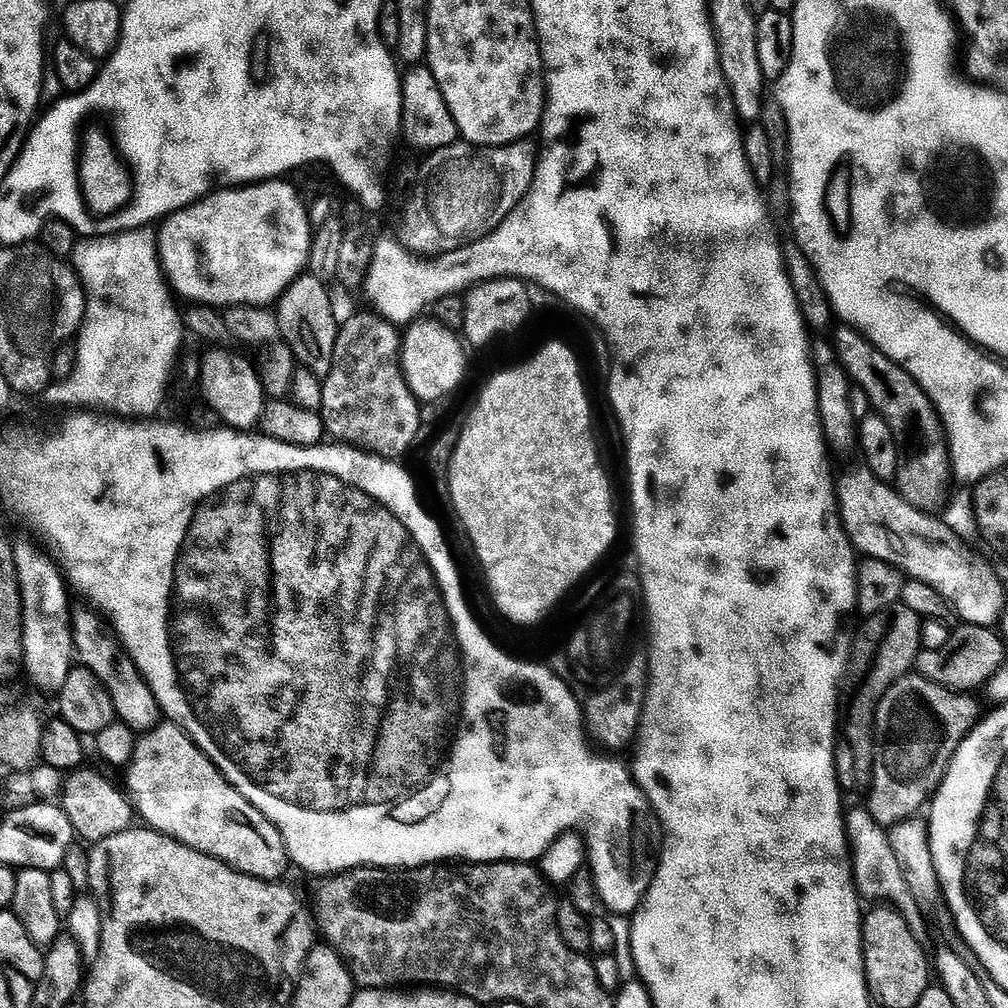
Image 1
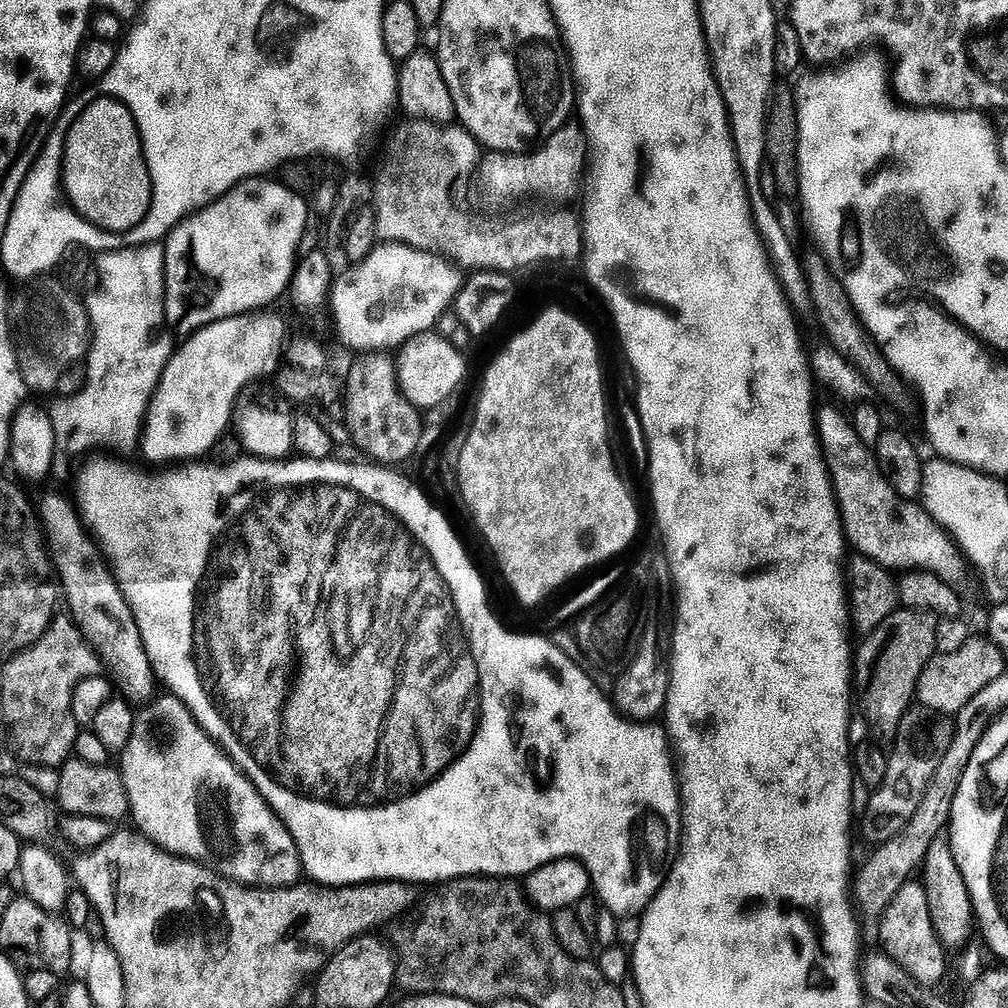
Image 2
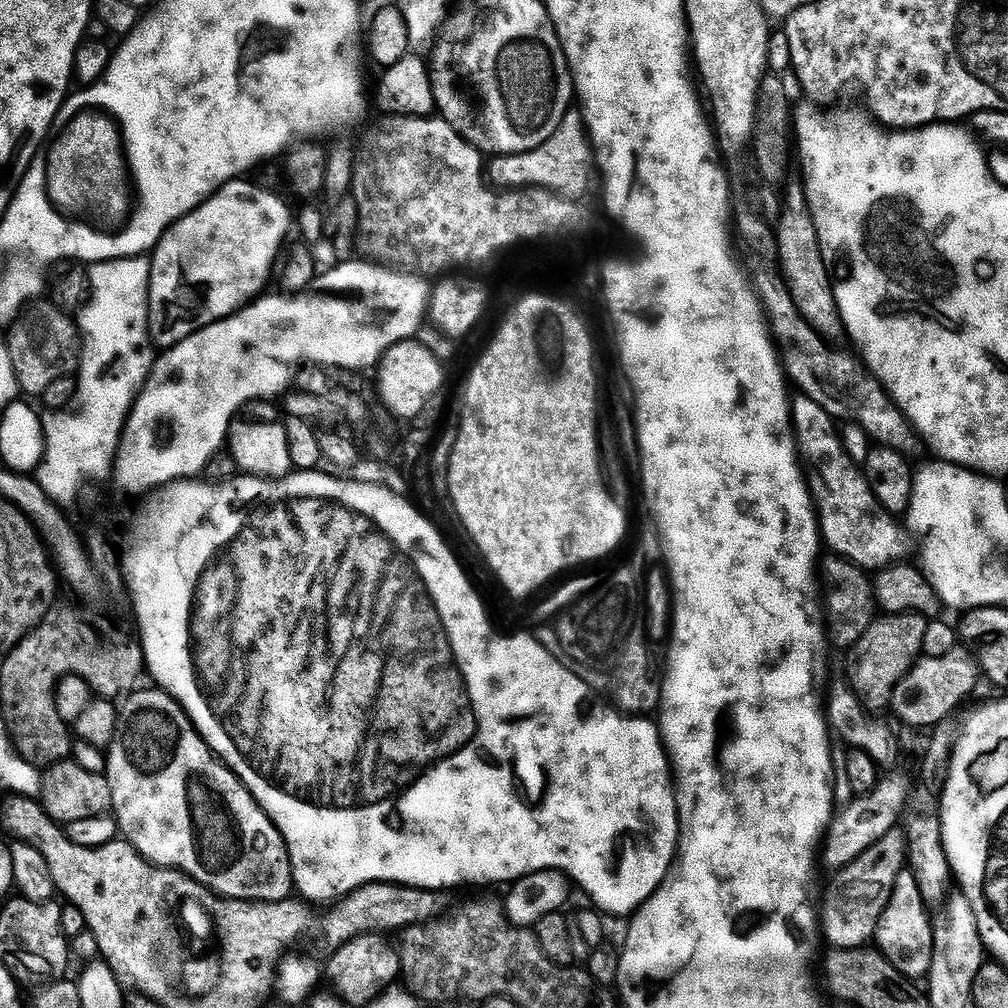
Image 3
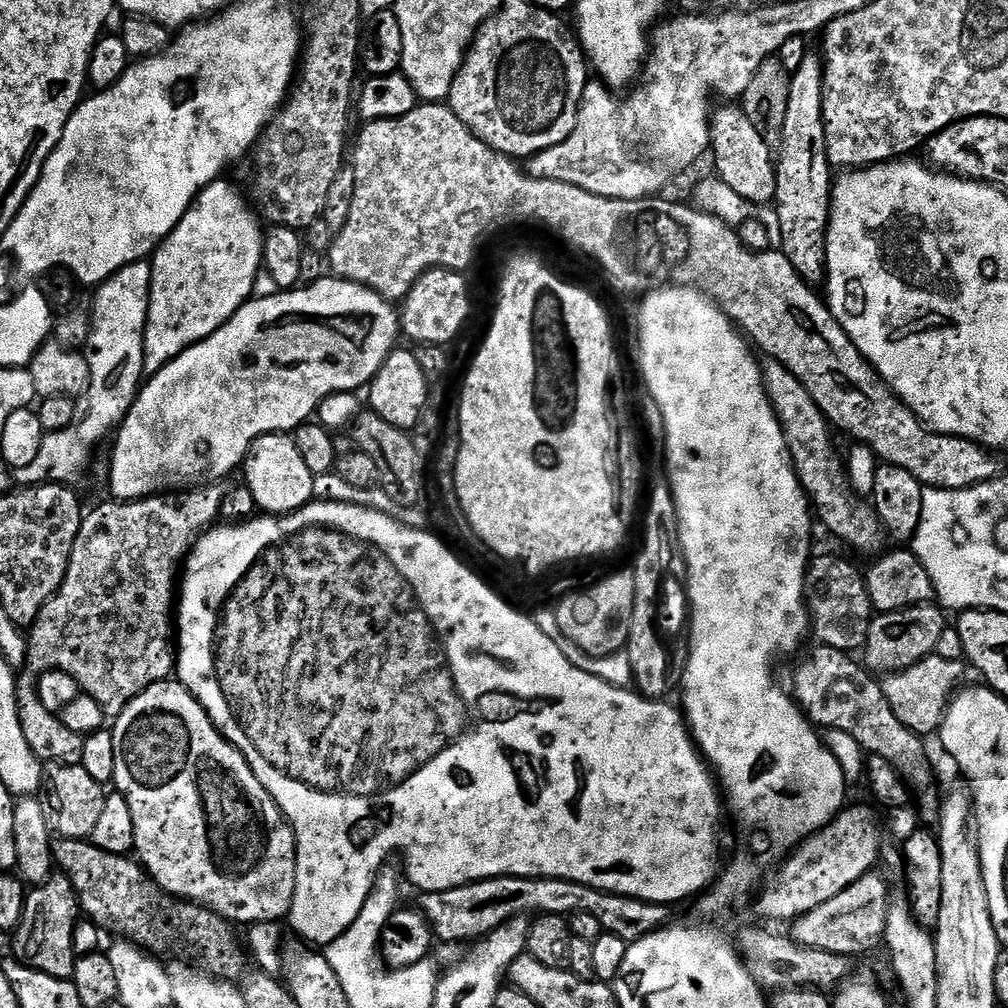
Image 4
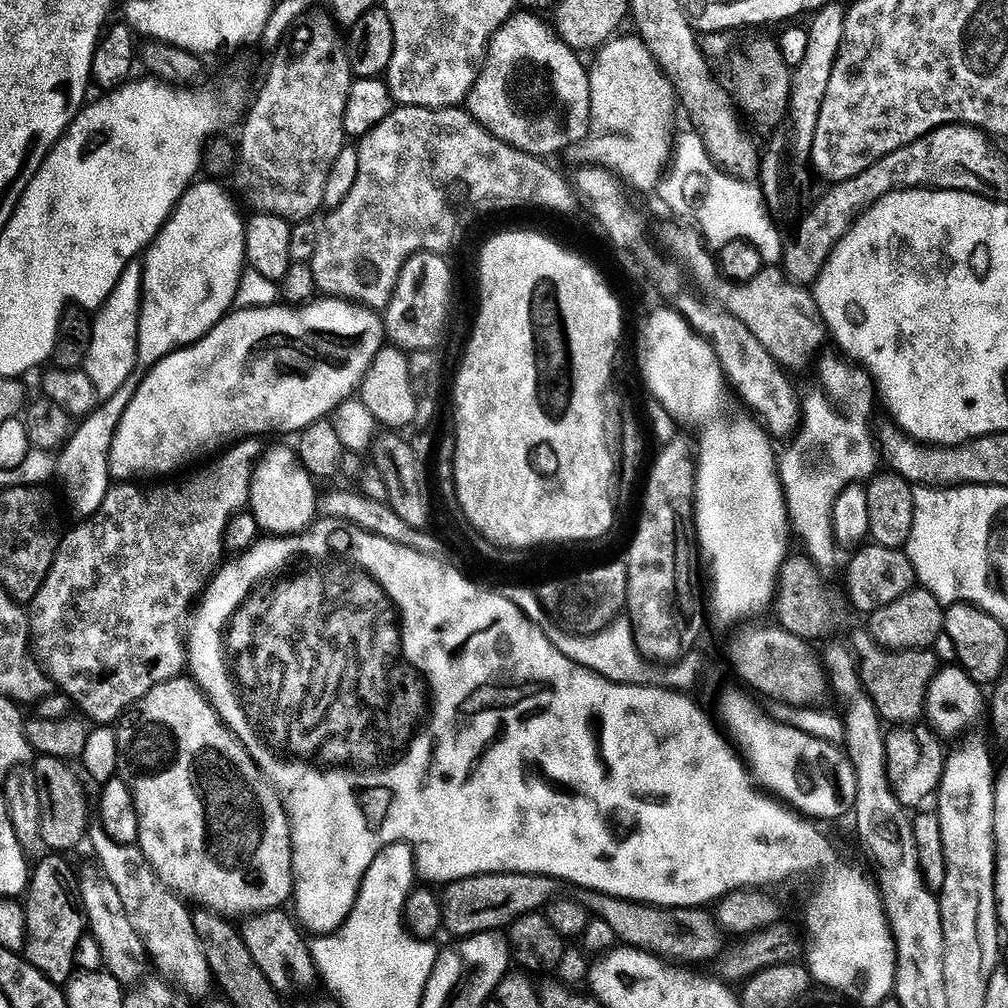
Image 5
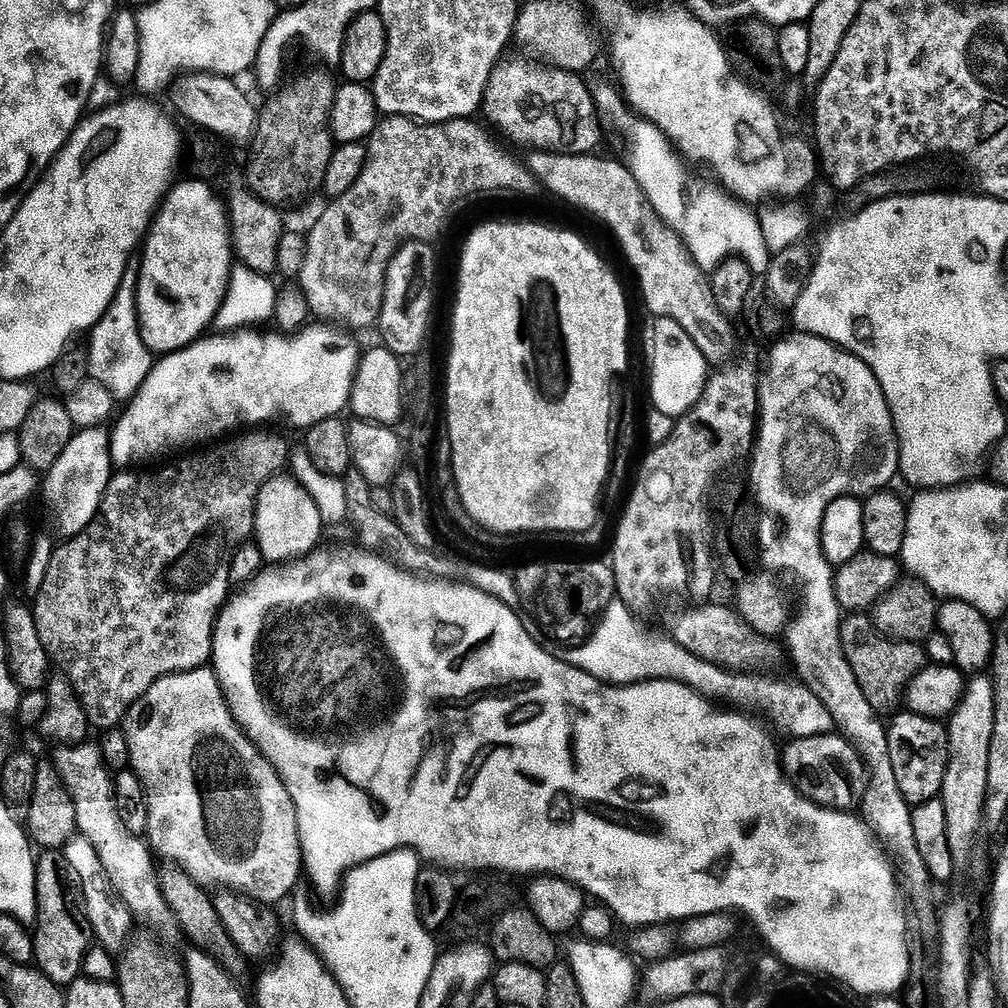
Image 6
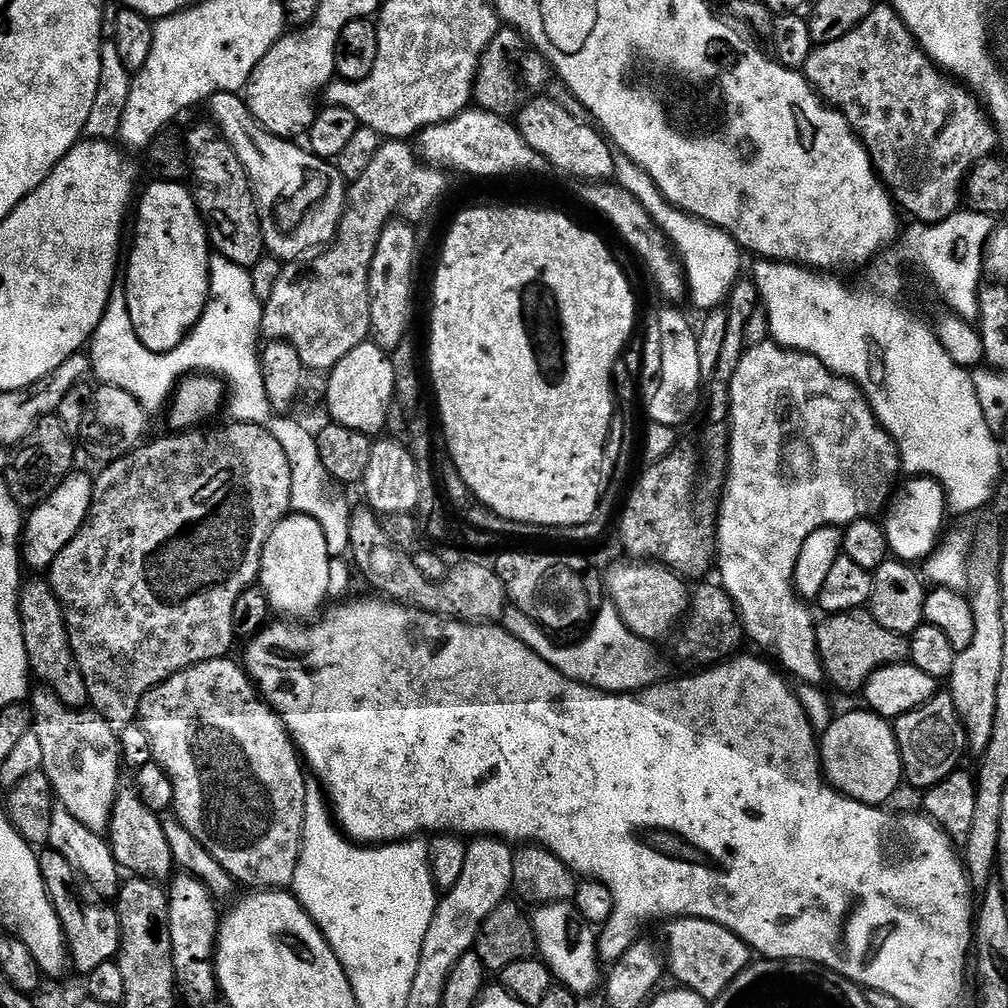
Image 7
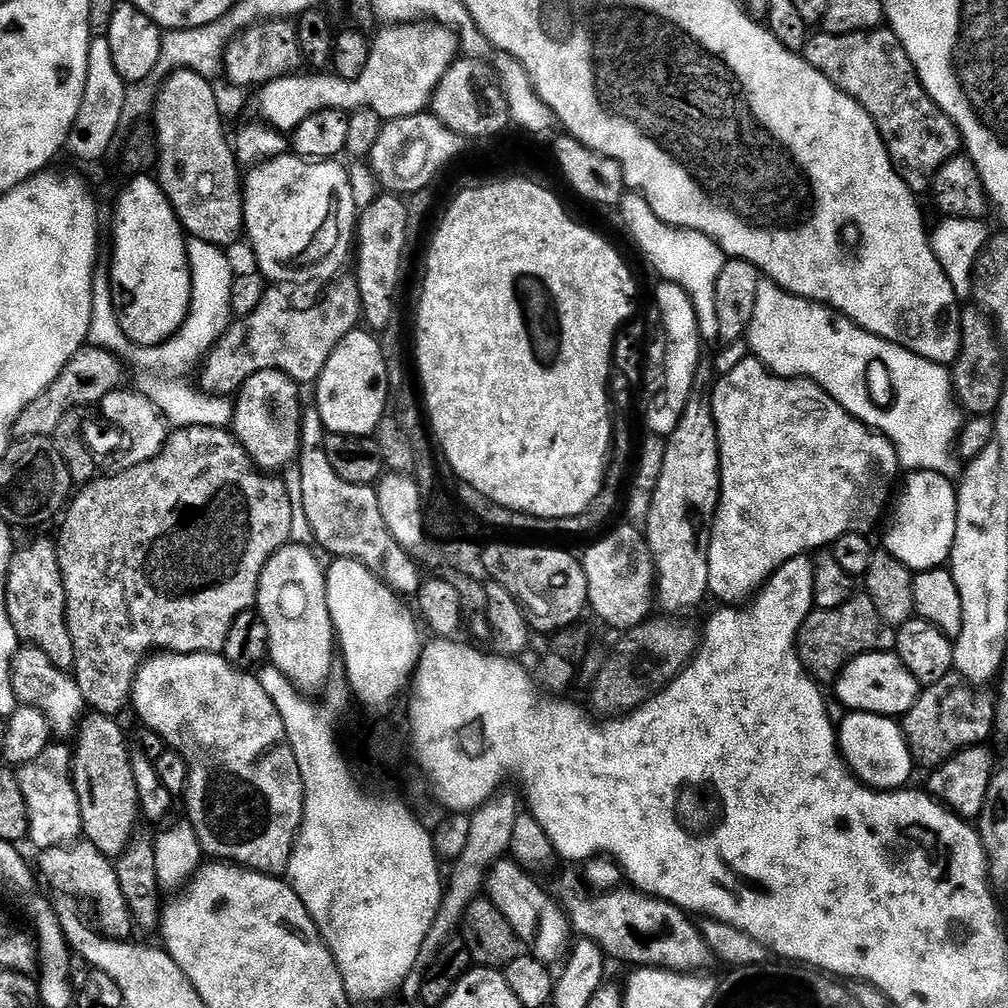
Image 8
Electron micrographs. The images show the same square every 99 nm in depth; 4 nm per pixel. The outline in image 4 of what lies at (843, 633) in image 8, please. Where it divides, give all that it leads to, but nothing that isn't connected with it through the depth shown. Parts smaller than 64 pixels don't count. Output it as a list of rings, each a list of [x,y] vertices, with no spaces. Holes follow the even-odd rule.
[[[933,654],[927,656],[925,660],[915,661],[909,668],[903,668],[901,672],[885,675],[882,687],[886,702],[894,712],[894,718],[898,718],[902,726],[906,726],[921,738],[928,738],[931,732],[933,735],[940,727],[948,701],[961,683],[959,680],[964,676],[963,667],[965,668],[965,665],[959,660],[947,660]]]

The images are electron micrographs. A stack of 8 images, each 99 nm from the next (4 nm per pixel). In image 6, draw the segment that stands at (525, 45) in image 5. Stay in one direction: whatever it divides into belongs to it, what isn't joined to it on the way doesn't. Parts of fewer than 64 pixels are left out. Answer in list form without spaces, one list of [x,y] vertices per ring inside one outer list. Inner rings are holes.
[[[501,63],[488,83],[488,95],[482,109],[494,123],[532,150],[565,152],[586,156],[600,144],[602,117],[592,101],[583,79],[574,72],[562,72],[551,66],[510,66]]]

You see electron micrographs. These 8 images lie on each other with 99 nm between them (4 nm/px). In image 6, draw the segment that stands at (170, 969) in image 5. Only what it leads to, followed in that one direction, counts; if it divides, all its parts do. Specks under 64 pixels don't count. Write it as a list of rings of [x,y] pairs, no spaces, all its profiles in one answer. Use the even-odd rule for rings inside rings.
[[[93,742],[60,746],[52,763],[59,772],[75,806],[76,827],[79,835],[91,841],[100,854],[102,864],[111,876],[123,902],[133,915],[164,912],[167,904],[161,894],[159,879],[152,862],[149,845],[127,828],[125,815],[118,802],[114,780],[106,766],[101,748]]]

